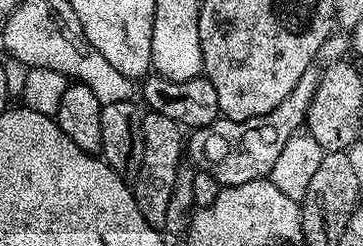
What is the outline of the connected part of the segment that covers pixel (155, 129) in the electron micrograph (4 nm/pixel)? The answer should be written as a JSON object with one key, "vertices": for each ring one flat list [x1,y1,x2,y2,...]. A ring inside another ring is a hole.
{"vertices":[[145,110,141,117,141,125,142,165,137,169,131,184,132,196,136,198,138,213,146,217,151,227,160,229,166,221,166,209,169,207,170,193,173,192,178,163,186,155,186,135,180,124,170,121,170,117,162,117,162,113,157,111]]}

